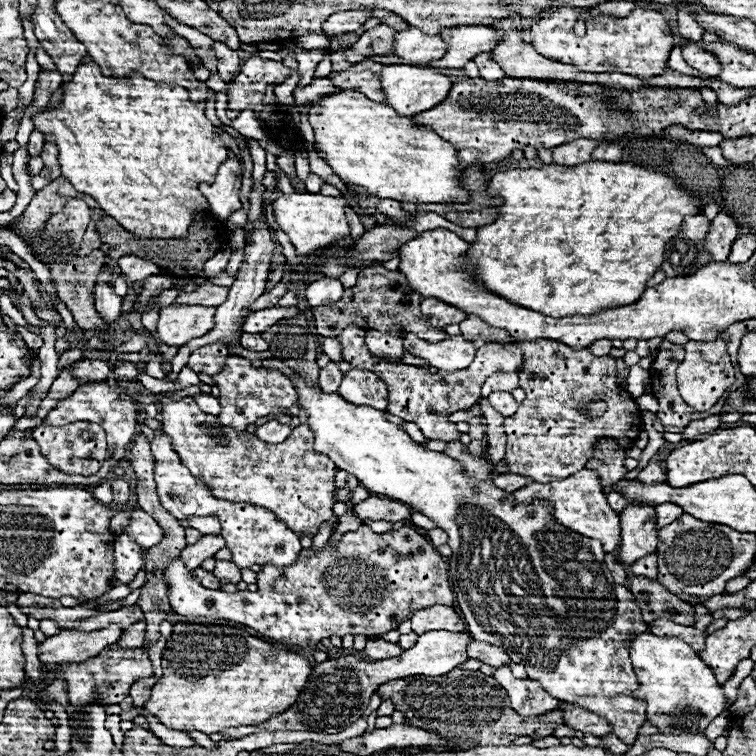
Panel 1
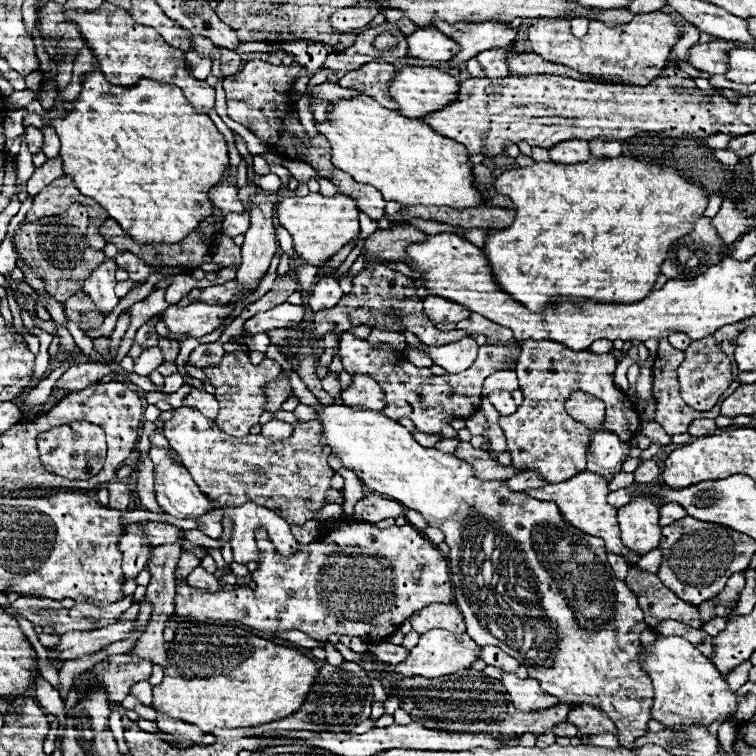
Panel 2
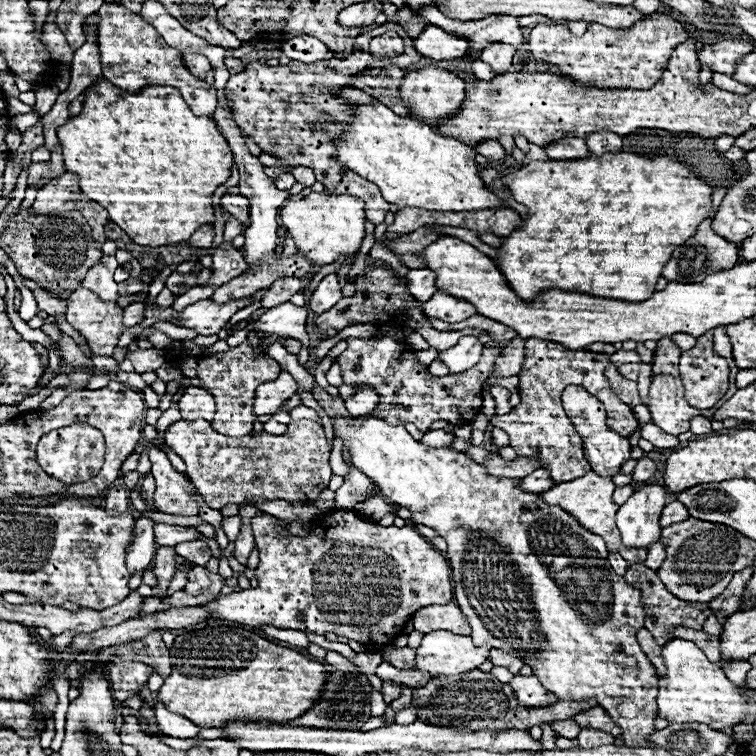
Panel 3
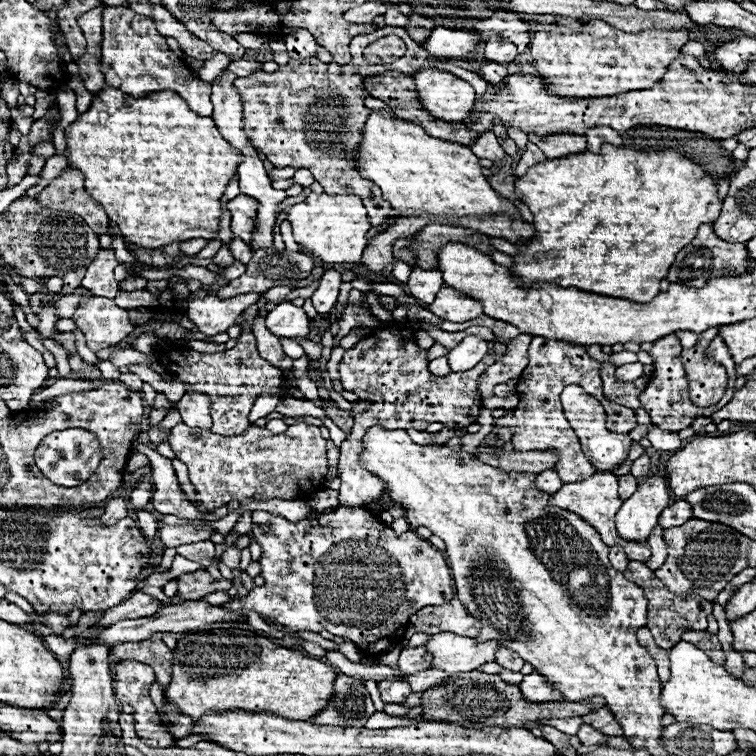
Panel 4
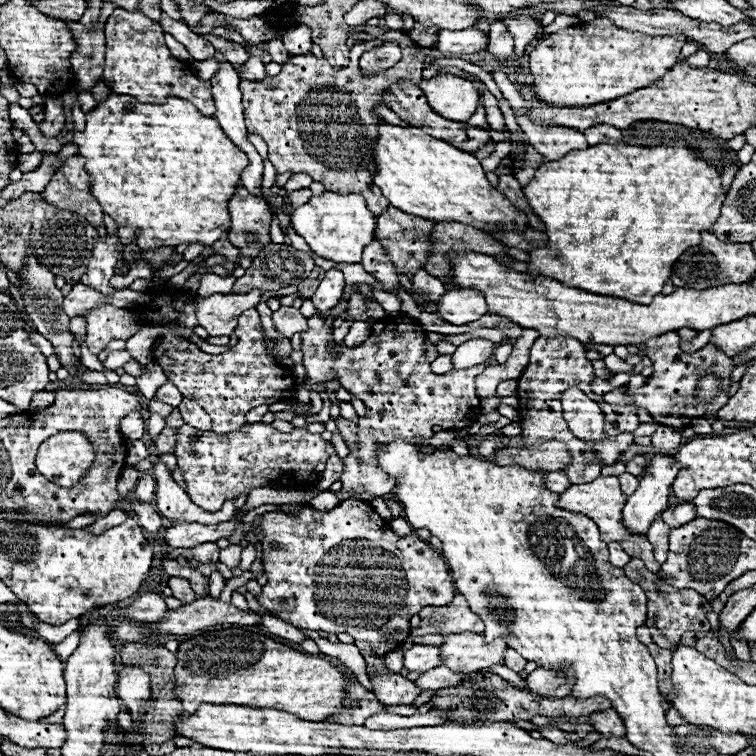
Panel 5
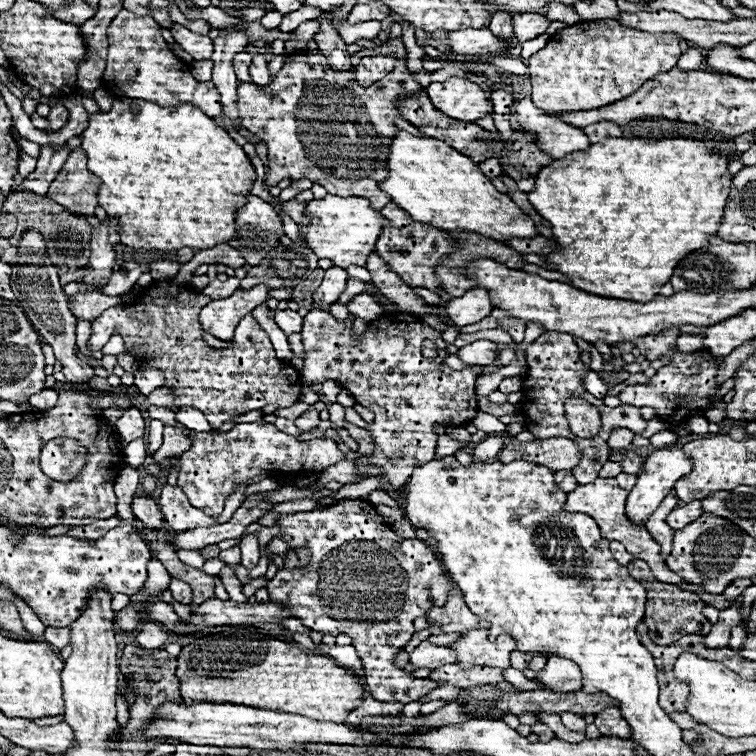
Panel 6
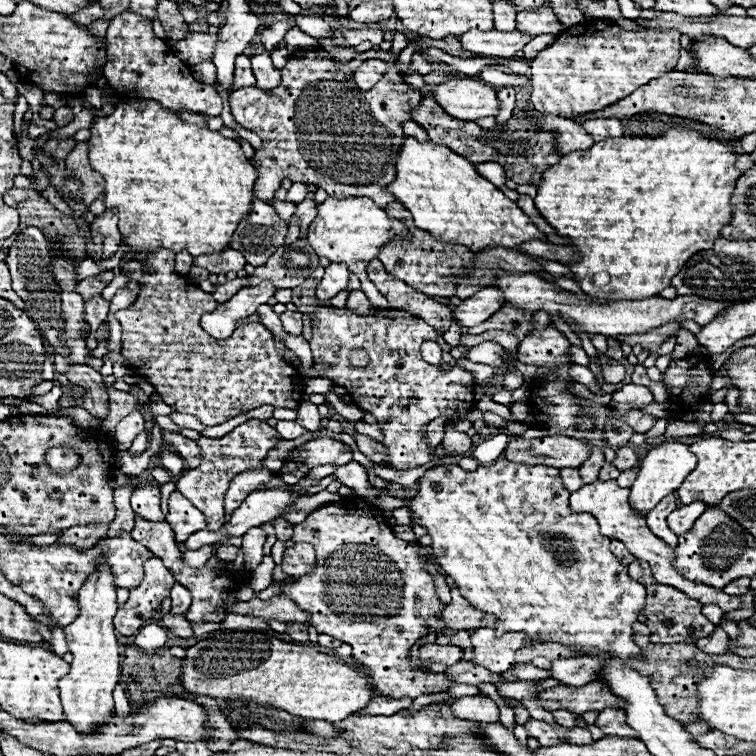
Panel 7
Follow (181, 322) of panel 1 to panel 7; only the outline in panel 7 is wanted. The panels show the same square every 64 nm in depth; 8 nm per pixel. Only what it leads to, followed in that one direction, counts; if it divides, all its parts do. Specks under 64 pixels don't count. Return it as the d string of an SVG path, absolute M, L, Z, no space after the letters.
M266 280L266 282L260 282L258 286L242 288L242 290L238 290L226 304L218 304L216 312L204 314L204 316L202 316L202 328L204 328L210 336L214 336L214 338L228 338L228 336L234 332L234 324L236 324L240 318L246 318L246 316L254 314L260 304L266 304L266 302L274 296L274 292L276 292L276 288L274 288L274 284L268 282L268 280Z

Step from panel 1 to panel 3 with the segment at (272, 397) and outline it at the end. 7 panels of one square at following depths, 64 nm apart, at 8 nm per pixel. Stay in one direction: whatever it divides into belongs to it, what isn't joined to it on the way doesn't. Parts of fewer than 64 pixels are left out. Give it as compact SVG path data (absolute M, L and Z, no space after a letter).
M248 340L236 348L230 348L228 352L194 358L194 362L194 370L198 372L196 378L202 382L202 388L216 398L212 428L224 436L246 436L248 432L252 432L252 424L256 420L256 416L252 414L256 388L280 376L282 368L278 366L278 362L268 356L258 356Z

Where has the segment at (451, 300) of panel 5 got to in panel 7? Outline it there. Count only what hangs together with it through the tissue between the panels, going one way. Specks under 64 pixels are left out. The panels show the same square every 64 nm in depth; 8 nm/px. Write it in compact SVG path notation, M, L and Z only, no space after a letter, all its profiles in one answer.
M484 288L476 296L466 298L460 306L454 308L454 318L460 326L472 328L504 306L504 294L498 288Z

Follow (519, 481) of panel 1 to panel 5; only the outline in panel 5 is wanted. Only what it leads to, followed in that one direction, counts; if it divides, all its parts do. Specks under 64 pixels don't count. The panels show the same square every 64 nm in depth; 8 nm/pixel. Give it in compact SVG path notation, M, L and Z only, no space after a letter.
M558 470L558 472L548 472L548 476L546 476L546 486L548 486L550 490L562 494L562 492L570 486L570 480L568 480L568 476L566 476L562 470Z

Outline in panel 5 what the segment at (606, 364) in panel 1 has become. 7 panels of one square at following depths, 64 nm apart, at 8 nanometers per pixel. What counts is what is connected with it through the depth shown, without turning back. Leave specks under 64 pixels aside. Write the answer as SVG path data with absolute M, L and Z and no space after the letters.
M540 336L534 346L530 348L530 362L522 376L518 378L518 416L522 426L522 444L542 444L546 440L564 440L568 448L572 448L572 464L564 468L564 474L570 478L572 484L588 484L600 476L600 464L594 456L586 456L586 444L578 440L566 426L566 420L562 418L562 406L560 398L562 392L568 388L580 388L584 394L590 396L590 400L598 402L604 412L604 432L616 434L616 432L634 432L640 426L638 420L638 408L636 406L610 406L602 400L602 396L596 396L590 390L590 382L594 378L592 362L586 360L586 350L578 340L572 340L572 336Z

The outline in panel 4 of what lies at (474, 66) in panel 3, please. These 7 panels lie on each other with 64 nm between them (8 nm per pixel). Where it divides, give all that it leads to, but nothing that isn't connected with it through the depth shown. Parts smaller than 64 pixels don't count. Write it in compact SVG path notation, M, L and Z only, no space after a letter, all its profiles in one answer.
M482 62L479 65L478 74L487 82L494 85L503 85L503 79L508 73L506 67L498 63Z

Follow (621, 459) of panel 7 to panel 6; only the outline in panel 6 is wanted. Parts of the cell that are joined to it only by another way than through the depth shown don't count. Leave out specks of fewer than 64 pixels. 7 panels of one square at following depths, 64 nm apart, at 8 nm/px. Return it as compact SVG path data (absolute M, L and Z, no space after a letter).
M626 450L626 452L624 452L624 458L620 460L620 466L622 466L622 470L628 472L628 474L638 474L640 468L642 468L642 458L640 458L636 452Z

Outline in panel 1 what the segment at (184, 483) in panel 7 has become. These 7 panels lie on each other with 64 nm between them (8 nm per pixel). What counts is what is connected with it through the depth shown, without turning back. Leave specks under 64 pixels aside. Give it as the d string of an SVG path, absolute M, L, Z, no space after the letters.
M192 396L182 398L178 402L172 402L168 398L162 398L164 410L162 410L162 430L170 436L174 450L178 452L182 464L202 480L208 490L220 500L228 502L248 502L262 508L268 508L276 512L276 518L286 522L288 528L292 528L296 534L316 534L320 524L328 518L332 518L332 504L334 504L334 476L336 466L328 456L314 450L314 432L308 424L300 424L292 430L290 438L280 444L268 444L262 442L256 434L250 432L236 432L230 428L224 428L218 418L200 412L198 404Z

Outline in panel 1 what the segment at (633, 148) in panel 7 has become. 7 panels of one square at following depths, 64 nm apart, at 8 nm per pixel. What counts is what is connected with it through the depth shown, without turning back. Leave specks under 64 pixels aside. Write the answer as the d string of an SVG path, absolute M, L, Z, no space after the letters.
M590 160L590 162L580 164L580 166L544 164L540 168L506 170L506 172L498 172L490 180L488 194L490 196L502 196L506 202L504 202L504 206L500 206L500 218L494 224L478 228L478 238L476 238L476 242L472 242L472 248L466 254L470 264L474 266L474 270L470 274L478 274L478 280L490 292L504 296L518 306L524 306L528 310L536 310L536 312L542 312L542 314L548 314L548 316L554 316L554 318L568 316L568 314L596 314L598 310L604 310L604 308L626 306L630 302L636 302L644 294L646 282L660 270L660 264L664 260L664 246L672 240L672 236L676 236L680 232L684 218L700 214L700 200L694 194L686 192L672 176L668 176L664 172L642 168L642 166L632 164L632 162L610 164L610 162Z

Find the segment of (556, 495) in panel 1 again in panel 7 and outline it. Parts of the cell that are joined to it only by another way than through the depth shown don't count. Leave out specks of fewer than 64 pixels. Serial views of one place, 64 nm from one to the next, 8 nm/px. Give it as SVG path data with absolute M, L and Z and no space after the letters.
M596 480L592 484L586 484L584 488L576 490L570 494L570 508L574 512L592 512L600 524L600 532L604 532L604 536L608 538L614 538L614 540L622 540L626 544L626 548L638 558L638 560L646 560L650 566L652 566L652 572L654 572L654 578L656 582L660 584L668 584L680 592L684 592L688 598L692 600L698 600L700 604L716 604L720 606L724 612L730 612L730 610L738 610L742 608L742 598L740 596L730 596L726 594L724 590L716 590L716 588L710 588L708 584L698 584L698 582L692 582L692 580L686 580L684 576L680 576L674 568L672 568L672 560L676 558L676 550L670 548L668 544L664 544L664 540L660 540L646 524L646 514L640 514L636 510L630 508L630 502L628 502L628 496L630 496L630 488L620 488L616 484L616 480L608 480L608 482L602 482L602 480Z

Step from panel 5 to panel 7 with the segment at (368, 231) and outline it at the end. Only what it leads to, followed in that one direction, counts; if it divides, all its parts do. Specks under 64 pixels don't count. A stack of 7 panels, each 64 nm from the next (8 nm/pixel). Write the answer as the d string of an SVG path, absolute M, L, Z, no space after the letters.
M326 198L326 202L318 204L318 216L308 228L308 242L316 250L316 254L328 258L330 262L346 262L350 272L356 272L361 282L361 291L365 293L375 308L390 307L386 298L368 279L366 269L368 262L378 258L382 246L388 244L392 238L410 240L412 234L400 220L388 216L382 208L378 208L368 198L348 198L348 200Z

